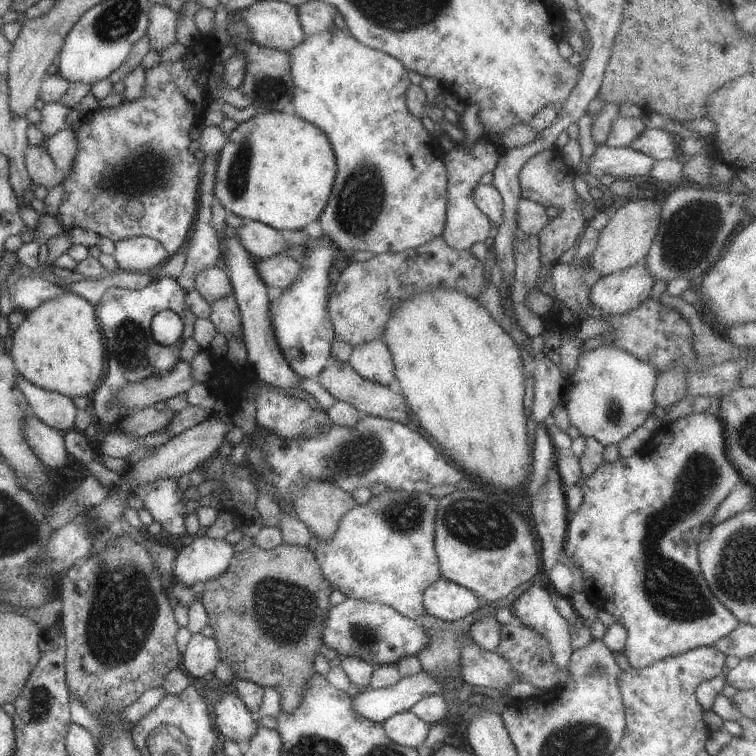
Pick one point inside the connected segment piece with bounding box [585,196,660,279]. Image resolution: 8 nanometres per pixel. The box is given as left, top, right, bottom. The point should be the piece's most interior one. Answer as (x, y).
(625, 240)

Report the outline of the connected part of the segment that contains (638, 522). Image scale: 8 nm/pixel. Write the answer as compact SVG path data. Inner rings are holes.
M712 410L680 417L672 423L668 423L649 440L642 450L633 456L618 458L616 462L602 461L602 464L596 468L596 472L591 474L582 485L582 504L578 512L568 520L563 553L570 557L572 564L580 570L591 597L626 629L627 639L623 653L634 668L644 668L657 660L664 660L667 656L684 654L684 652L699 646L713 645L722 636L730 634L739 624L737 618L727 608L724 608L723 604L720 604L704 580L700 570L697 548L708 533L707 529L709 524L712 524L712 516L714 516L718 505L742 481L740 473L726 456L726 440L724 438L726 438L724 424Z

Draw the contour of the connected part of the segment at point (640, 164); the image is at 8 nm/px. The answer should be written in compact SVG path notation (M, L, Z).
M596 145L589 159L587 176L596 181L606 174L617 179L636 178L648 174L655 160L630 147Z

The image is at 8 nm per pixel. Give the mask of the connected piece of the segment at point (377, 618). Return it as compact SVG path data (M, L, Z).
M347 598L330 608L322 630L324 648L332 648L339 657L356 656L375 667L395 664L402 656L415 656L428 644L427 632L416 619L402 616L395 608L377 602Z

